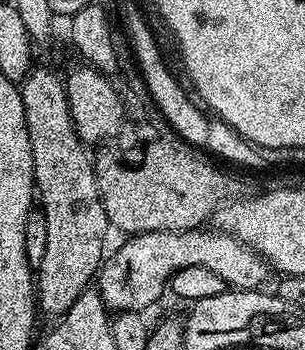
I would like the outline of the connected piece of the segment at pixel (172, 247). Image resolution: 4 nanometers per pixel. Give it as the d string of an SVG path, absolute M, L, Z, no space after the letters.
M221 229L206 231L153 231L143 235L129 236L114 251L114 256L103 262L96 276L96 290L106 302L111 312L145 312L149 303L154 303L168 291L170 278L180 269L189 269L191 265L201 265L216 273L231 288L258 289L266 279L268 264L261 255L241 243L234 235L228 235Z

